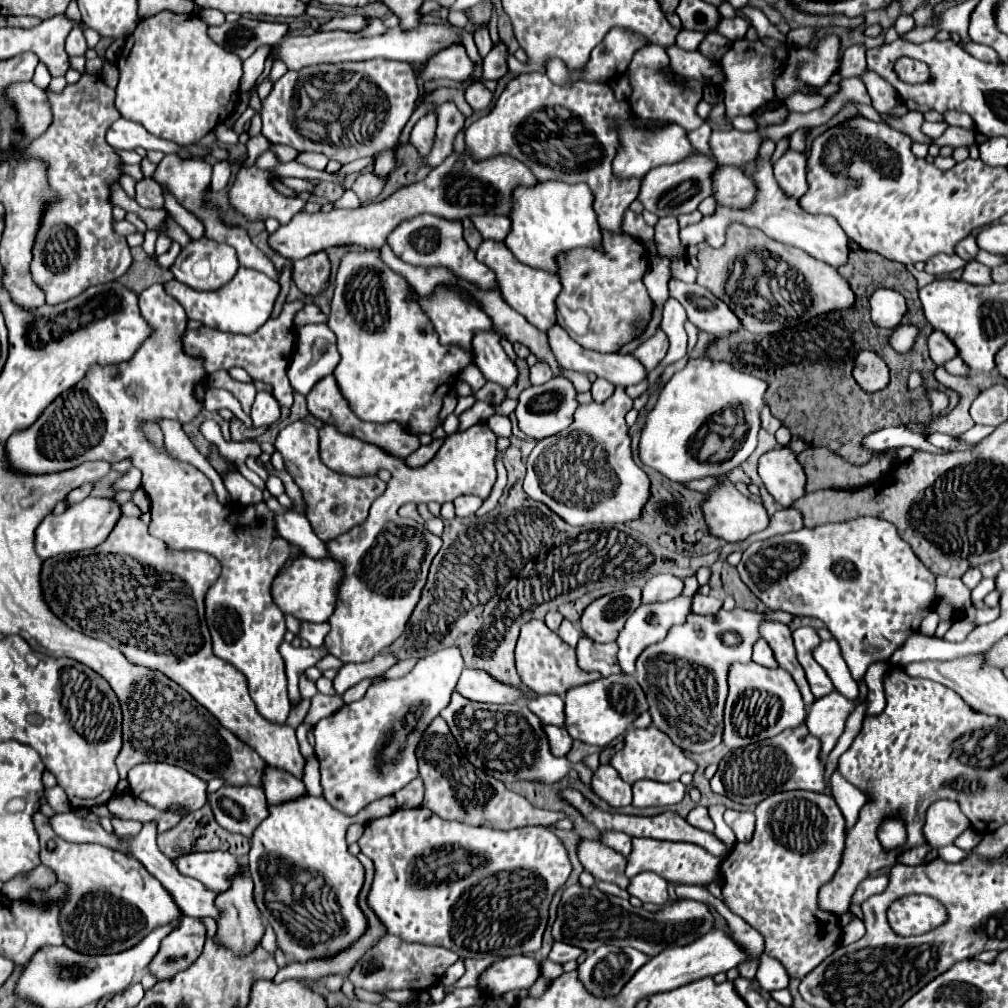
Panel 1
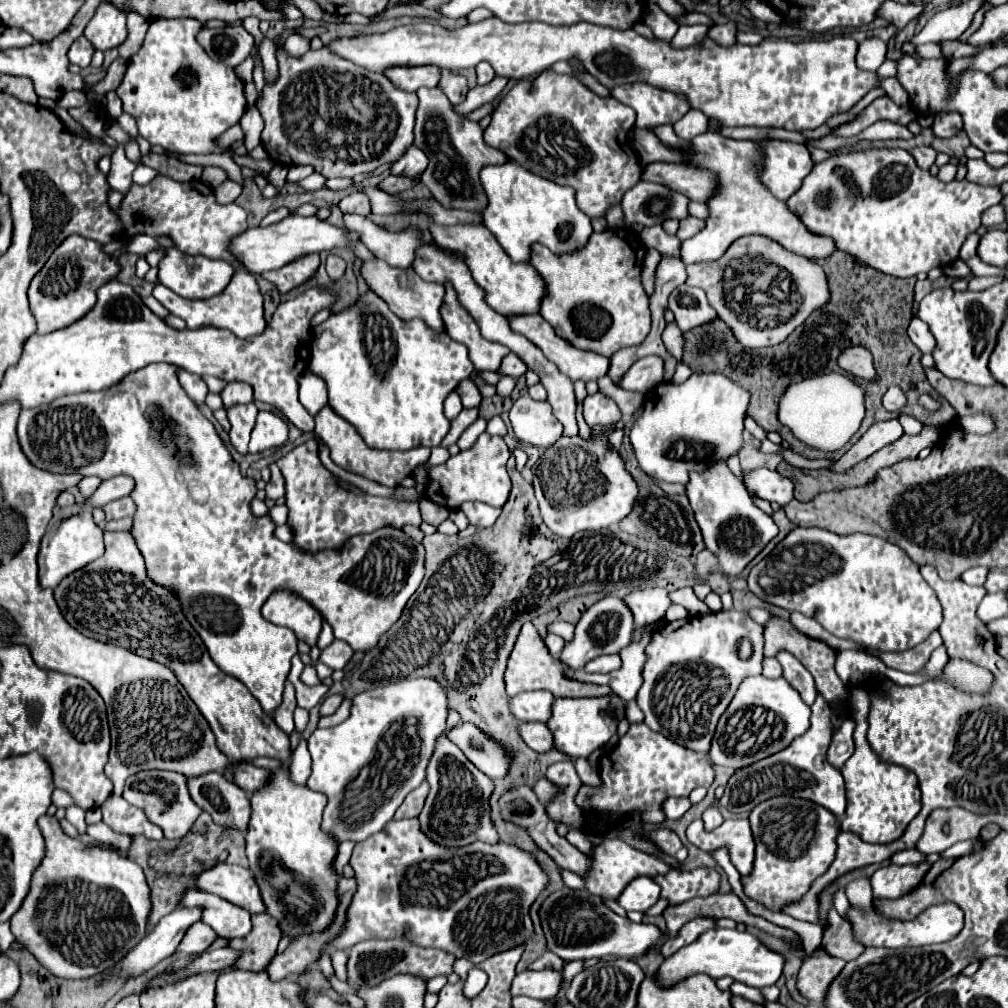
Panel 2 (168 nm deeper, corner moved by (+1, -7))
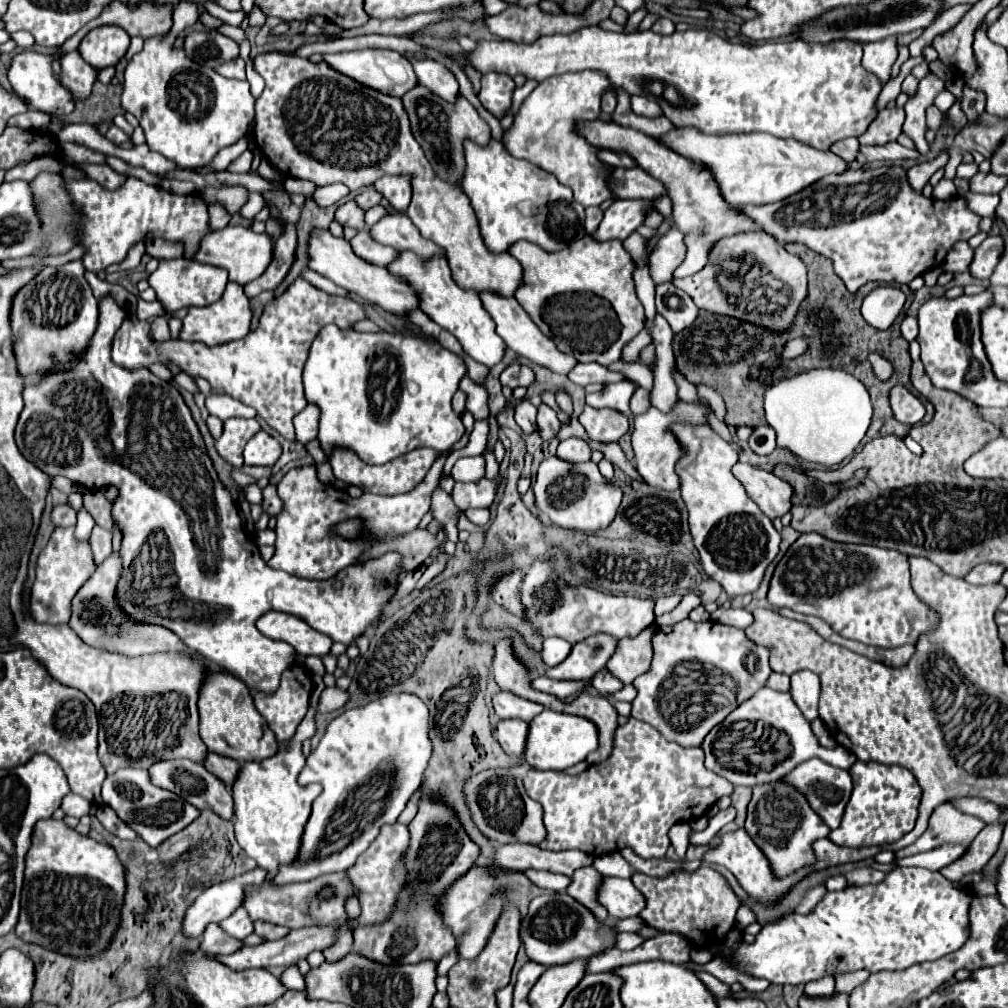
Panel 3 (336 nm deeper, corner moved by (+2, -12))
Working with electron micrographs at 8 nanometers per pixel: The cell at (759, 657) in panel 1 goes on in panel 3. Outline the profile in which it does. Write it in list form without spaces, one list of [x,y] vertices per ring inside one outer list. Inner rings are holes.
[[[772,673],[768,679],[768,687],[774,691],[788,691],[790,689],[790,677],[780,675],[780,673]]]

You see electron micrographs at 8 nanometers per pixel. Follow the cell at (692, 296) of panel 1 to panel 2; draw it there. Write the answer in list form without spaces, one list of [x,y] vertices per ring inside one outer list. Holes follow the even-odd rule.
[[[687,284],[671,292],[669,308],[673,310],[675,320],[683,332],[717,320],[717,312],[707,302],[705,292],[701,288],[691,288]]]

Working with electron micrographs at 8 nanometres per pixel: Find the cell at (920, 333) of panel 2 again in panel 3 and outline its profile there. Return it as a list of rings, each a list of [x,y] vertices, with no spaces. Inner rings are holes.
[[[904,317],[902,321],[902,335],[906,341],[914,341],[918,335],[918,319],[916,317]]]

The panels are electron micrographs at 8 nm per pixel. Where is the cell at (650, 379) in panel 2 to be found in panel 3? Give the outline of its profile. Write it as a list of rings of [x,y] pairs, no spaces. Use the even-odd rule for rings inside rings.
[[[620,381],[610,383],[602,391],[586,395],[586,405],[592,405],[594,409],[616,409],[624,415],[630,415],[628,401],[636,389],[634,381]]]

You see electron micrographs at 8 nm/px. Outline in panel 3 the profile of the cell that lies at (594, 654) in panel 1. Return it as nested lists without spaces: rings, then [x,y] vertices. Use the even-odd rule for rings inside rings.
[[[602,669],[602,671],[596,673],[596,677],[592,679],[592,687],[596,689],[596,693],[598,693],[600,697],[608,697],[608,699],[610,699],[610,695],[616,693],[616,691],[620,691],[620,689],[624,687],[624,683],[622,683],[620,679],[616,679],[614,675],[610,675],[606,669]]]

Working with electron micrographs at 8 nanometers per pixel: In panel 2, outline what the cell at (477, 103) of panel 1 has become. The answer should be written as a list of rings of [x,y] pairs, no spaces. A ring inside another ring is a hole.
[[[443,70],[443,72],[441,72],[439,88],[445,92],[445,96],[449,98],[451,104],[461,104],[461,102],[465,100],[467,92],[469,92],[469,86],[467,86],[465,76],[451,74],[449,70]]]

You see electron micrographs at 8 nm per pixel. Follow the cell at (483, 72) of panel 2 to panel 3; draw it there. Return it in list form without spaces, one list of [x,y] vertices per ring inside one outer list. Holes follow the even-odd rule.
[[[486,73],[482,77],[482,91],[478,93],[486,111],[490,111],[496,119],[506,117],[512,107],[512,93],[516,85],[514,79],[506,73]]]

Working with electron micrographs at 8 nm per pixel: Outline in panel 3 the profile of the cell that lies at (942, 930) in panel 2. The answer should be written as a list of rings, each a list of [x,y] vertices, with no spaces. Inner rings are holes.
[[[896,867],[886,875],[882,883],[860,887],[854,885],[842,891],[828,891],[810,915],[790,913],[772,925],[764,925],[752,945],[740,941],[740,931],[732,929],[722,947],[734,949],[736,967],[744,969],[754,977],[768,979],[774,985],[806,985],[826,975],[836,977],[840,973],[850,973],[858,969],[866,969],[870,973],[902,971],[914,963],[936,961],[948,953],[954,953],[968,941],[968,909],[972,897],[974,895],[970,893],[970,889],[962,887],[960,883],[948,881],[938,871],[934,873],[920,867]]]

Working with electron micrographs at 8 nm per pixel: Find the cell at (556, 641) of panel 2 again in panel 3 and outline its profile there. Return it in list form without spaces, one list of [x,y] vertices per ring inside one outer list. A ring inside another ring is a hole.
[[[550,637],[544,641],[544,647],[542,647],[542,661],[548,665],[548,667],[554,667],[554,665],[560,665],[572,651],[572,645],[564,639],[558,639],[558,637]]]

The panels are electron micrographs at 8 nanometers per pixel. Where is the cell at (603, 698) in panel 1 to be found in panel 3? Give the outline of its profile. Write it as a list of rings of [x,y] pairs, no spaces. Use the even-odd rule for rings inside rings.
[[[544,709],[528,723],[528,737],[524,747],[524,759],[532,769],[568,769],[586,759],[588,753],[596,751],[598,733],[596,725],[582,717],[572,717],[566,713],[552,713]]]

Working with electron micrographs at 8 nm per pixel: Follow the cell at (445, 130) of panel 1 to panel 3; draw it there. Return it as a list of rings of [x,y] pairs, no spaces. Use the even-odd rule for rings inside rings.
[[[364,187],[358,195],[354,195],[356,205],[358,205],[360,209],[364,209],[364,211],[368,211],[368,209],[374,207],[374,205],[378,205],[380,199],[382,199],[382,197],[380,197],[372,187]]]

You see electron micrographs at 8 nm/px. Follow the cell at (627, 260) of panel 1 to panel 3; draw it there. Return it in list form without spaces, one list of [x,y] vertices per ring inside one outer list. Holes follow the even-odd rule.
[[[590,235],[572,243],[562,251],[548,253],[530,241],[516,241],[508,247],[508,253],[516,257],[522,265],[522,283],[514,297],[530,319],[540,327],[540,331],[550,337],[562,353],[572,355],[580,363],[600,363],[608,367],[620,359],[622,347],[642,331],[644,307],[634,291],[634,261],[624,251],[620,241],[592,241]]]

